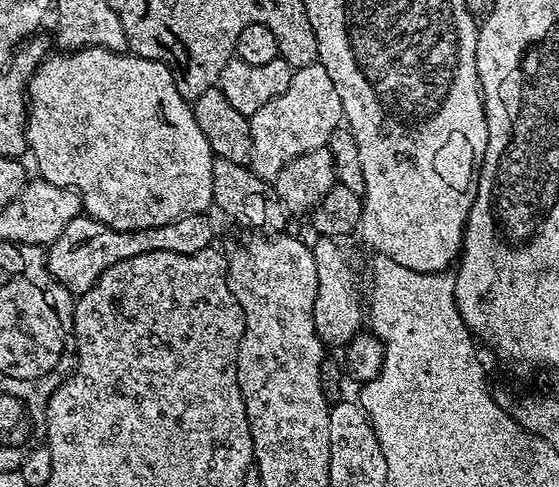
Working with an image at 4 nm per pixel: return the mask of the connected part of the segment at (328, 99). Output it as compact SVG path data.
M301 66L292 73L289 88L257 108L249 121L253 140L249 169L259 178L273 180L289 160L310 150L324 149L330 143L331 133L344 121L341 96L337 96L337 88L333 88L333 80L329 80L323 66Z

